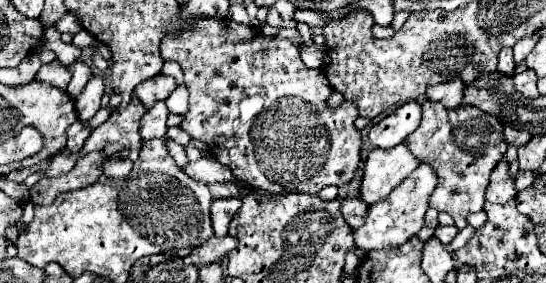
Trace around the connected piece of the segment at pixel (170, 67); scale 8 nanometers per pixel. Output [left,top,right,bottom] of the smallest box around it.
[161,60,183,84]

